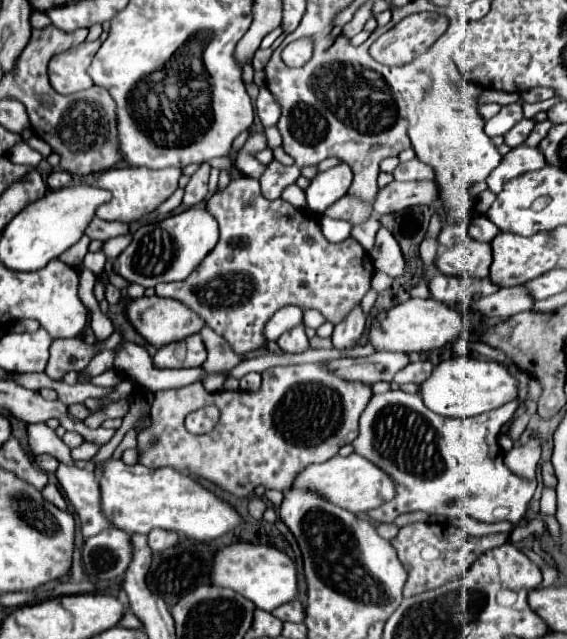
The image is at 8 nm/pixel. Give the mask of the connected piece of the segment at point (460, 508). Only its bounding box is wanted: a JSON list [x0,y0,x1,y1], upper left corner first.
[353,390,535,524]

